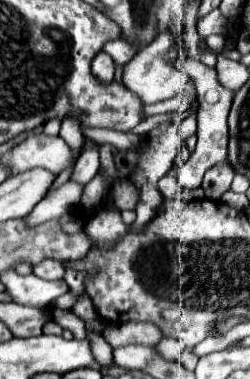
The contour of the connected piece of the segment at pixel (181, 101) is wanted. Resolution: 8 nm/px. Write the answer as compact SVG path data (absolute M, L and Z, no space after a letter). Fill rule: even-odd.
M188 80L188 86L182 94L166 100L166 102L158 102L152 106L146 106L146 118L154 116L154 114L168 114L168 112L188 112L192 100L196 100L196 88L194 82Z

